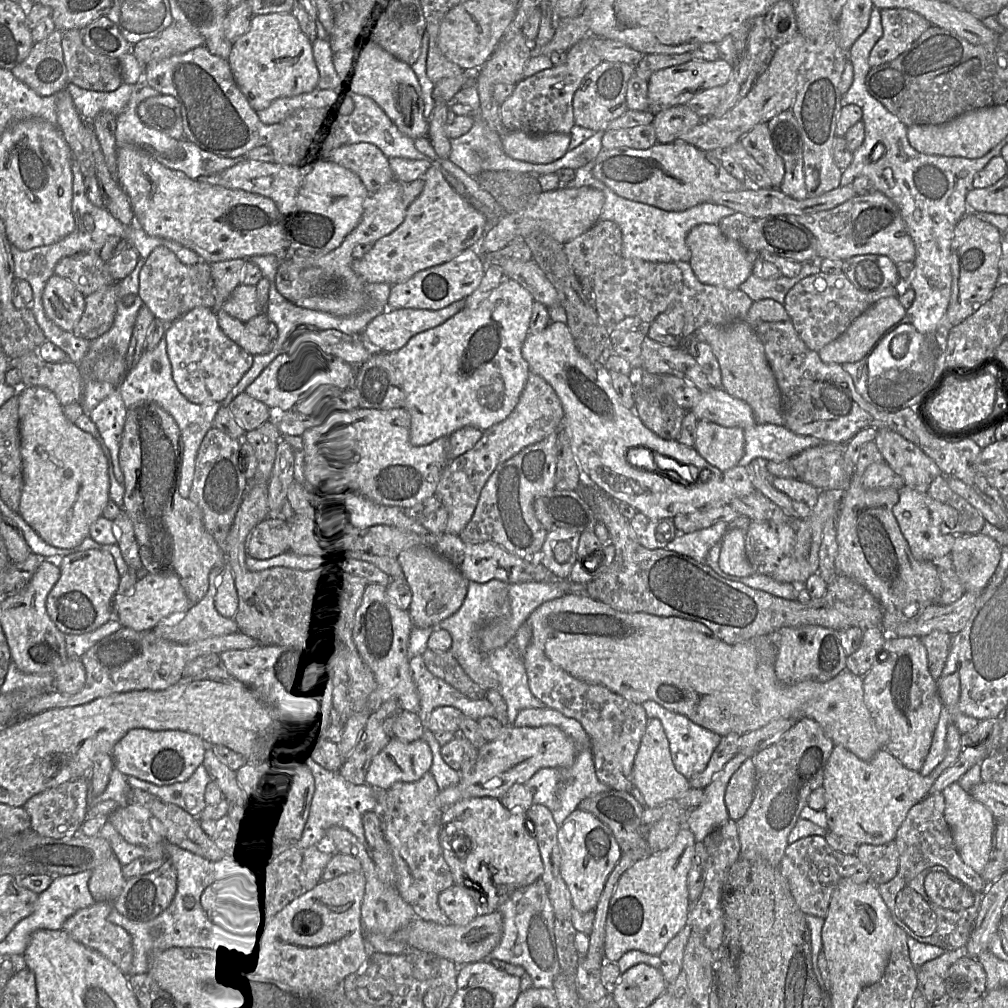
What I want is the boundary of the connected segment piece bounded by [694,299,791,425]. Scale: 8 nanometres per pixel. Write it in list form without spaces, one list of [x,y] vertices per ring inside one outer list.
[[[762,299],[753,302],[744,320],[727,326],[705,324],[694,334],[696,339],[705,341],[711,346],[720,366],[722,388],[731,396],[751,406],[757,424],[785,425],[785,420],[781,393],[755,326],[760,322],[788,320],[791,318],[783,304],[773,299]]]

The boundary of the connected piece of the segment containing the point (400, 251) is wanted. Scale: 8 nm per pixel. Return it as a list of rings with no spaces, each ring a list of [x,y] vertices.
[[[432,162],[425,174],[424,189],[409,205],[403,222],[393,232],[371,245],[362,258],[354,259],[352,268],[367,284],[387,283],[391,286],[400,284],[419,271],[449,262],[463,251],[479,246],[486,224],[486,217],[449,185],[440,165]]]

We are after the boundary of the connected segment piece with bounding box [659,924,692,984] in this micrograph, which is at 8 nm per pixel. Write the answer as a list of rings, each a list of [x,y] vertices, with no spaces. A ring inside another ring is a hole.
[[[686,925],[670,940],[659,955],[661,960],[660,971],[667,984],[672,984],[683,969],[684,951],[691,932],[691,925]]]

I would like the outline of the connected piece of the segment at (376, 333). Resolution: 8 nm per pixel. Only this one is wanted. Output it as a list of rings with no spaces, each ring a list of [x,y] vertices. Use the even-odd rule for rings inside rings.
[[[461,299],[435,311],[386,309],[367,324],[362,335],[369,341],[375,352],[396,352],[413,336],[446,322],[465,307],[467,299]]]

